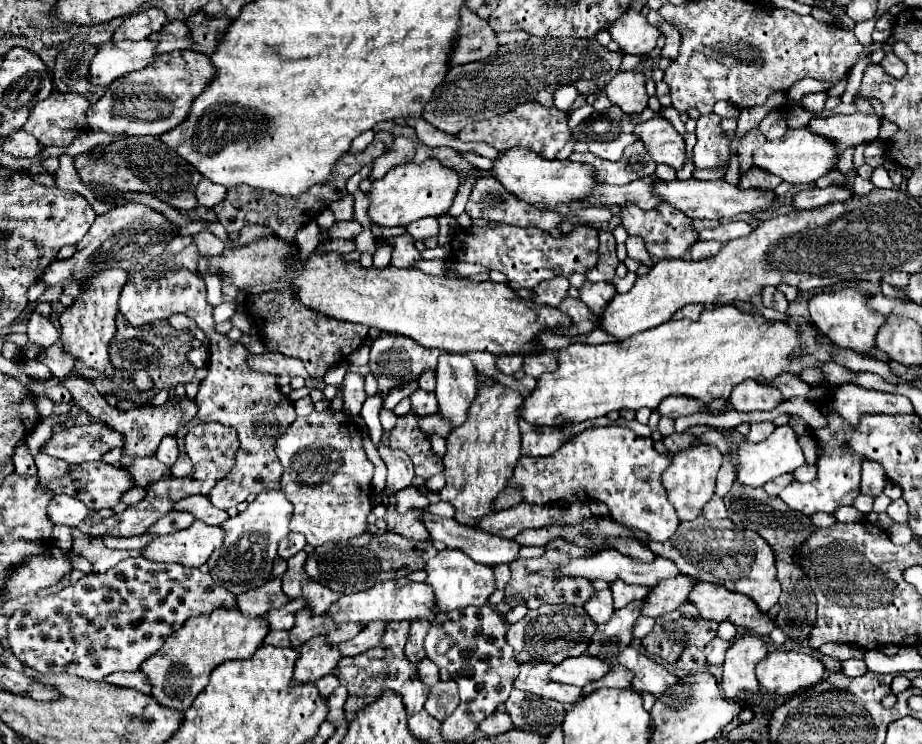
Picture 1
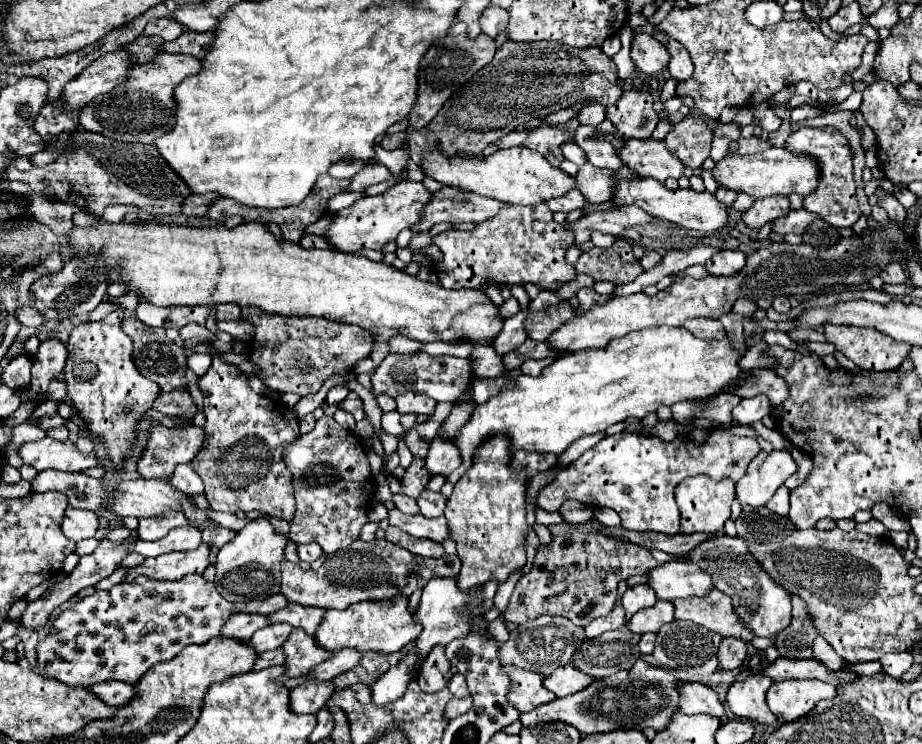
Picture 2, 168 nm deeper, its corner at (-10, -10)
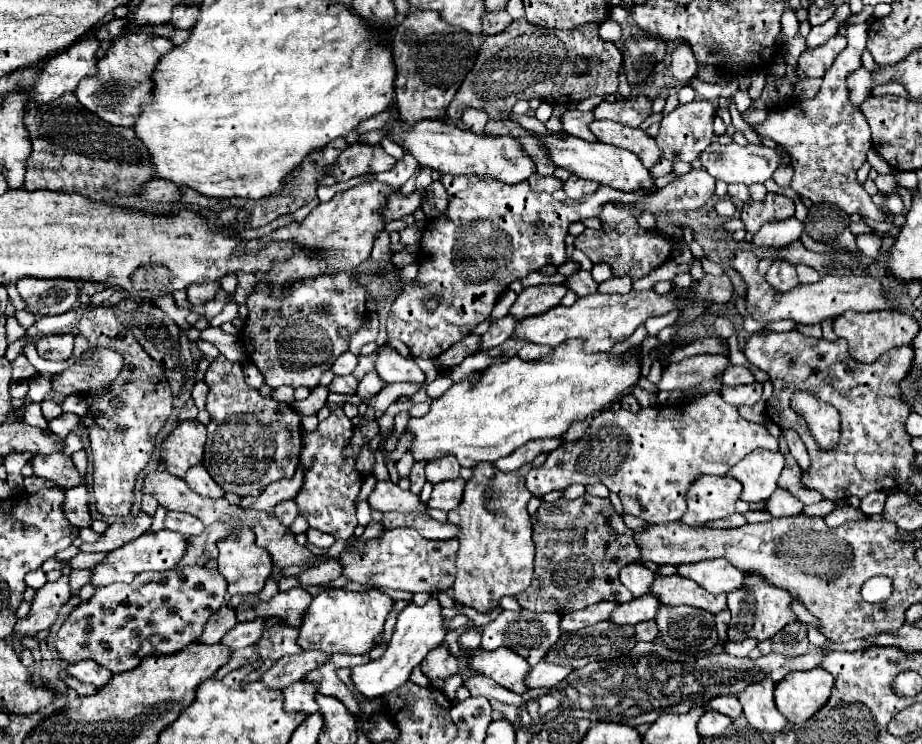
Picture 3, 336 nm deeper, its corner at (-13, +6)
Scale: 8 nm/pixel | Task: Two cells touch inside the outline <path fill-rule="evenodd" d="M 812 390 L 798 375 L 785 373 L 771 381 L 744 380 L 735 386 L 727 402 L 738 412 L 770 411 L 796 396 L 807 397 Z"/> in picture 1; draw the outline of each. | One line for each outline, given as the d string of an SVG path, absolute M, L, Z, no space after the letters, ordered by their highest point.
M785 373L779 375L771 381L764 381L765 384L770 384L774 388L780 390L782 394L782 402L786 402L796 396L806 396L812 392L812 388L806 382L803 382L798 375Z
M748 379L735 386L727 402L738 412L770 411L781 404L782 394L769 383Z

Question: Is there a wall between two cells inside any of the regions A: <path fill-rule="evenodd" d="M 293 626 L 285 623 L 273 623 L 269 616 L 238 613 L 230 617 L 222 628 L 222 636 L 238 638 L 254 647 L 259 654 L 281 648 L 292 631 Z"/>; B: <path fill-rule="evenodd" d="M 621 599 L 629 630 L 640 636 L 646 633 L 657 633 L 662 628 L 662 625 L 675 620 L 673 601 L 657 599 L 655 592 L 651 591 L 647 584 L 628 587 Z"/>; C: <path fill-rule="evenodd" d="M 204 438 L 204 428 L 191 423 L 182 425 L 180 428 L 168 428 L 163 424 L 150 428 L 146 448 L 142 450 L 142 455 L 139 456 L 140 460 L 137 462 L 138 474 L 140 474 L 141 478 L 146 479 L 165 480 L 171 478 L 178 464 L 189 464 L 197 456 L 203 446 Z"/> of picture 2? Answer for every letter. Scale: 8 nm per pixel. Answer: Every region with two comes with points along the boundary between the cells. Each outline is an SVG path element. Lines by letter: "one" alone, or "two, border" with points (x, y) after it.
A: two, border (272, 623), (261, 627), (248, 639), (244, 640)
B: two, border (657, 599), (651, 605), (636, 611), (627, 620)
C: one

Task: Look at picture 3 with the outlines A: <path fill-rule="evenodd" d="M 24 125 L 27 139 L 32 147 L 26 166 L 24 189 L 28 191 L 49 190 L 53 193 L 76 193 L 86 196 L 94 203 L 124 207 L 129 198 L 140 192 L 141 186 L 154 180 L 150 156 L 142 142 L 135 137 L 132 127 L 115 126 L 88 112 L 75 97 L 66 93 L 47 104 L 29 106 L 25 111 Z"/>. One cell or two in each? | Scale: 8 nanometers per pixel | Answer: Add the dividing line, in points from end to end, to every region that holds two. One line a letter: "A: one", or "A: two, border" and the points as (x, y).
A: one

